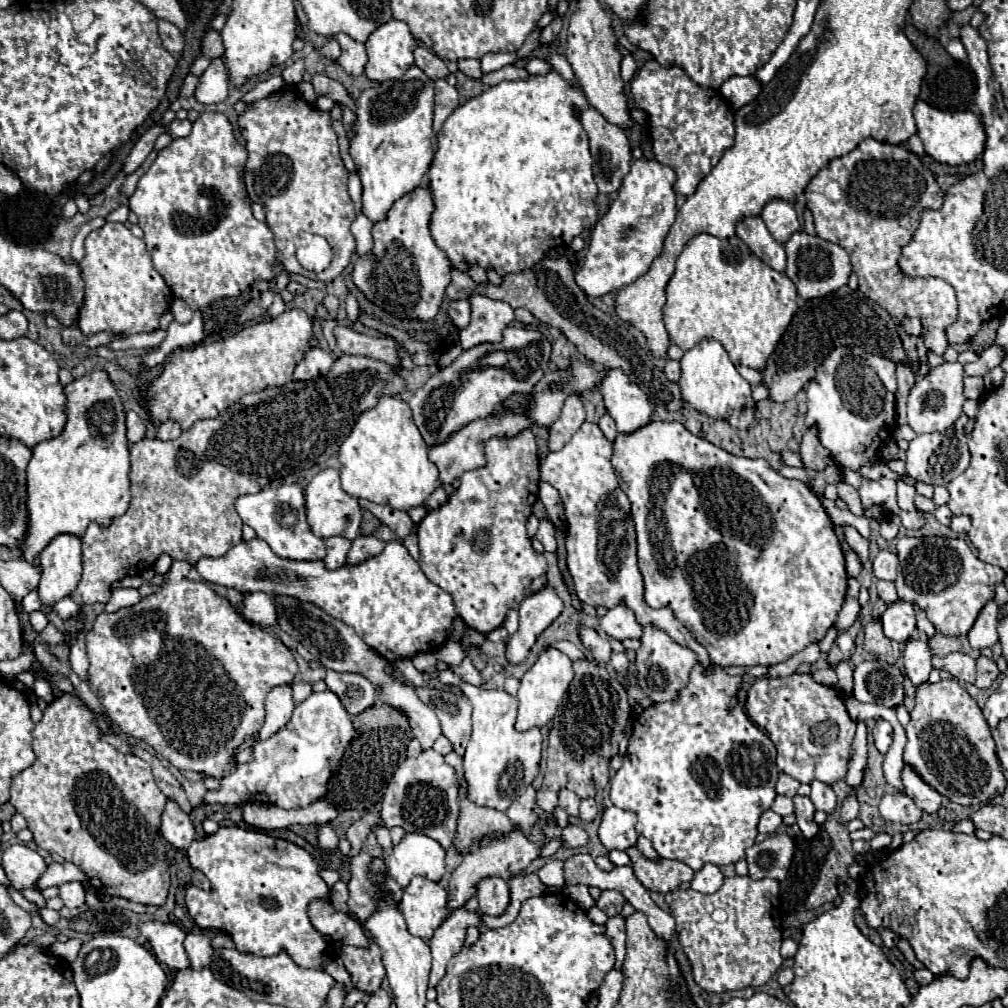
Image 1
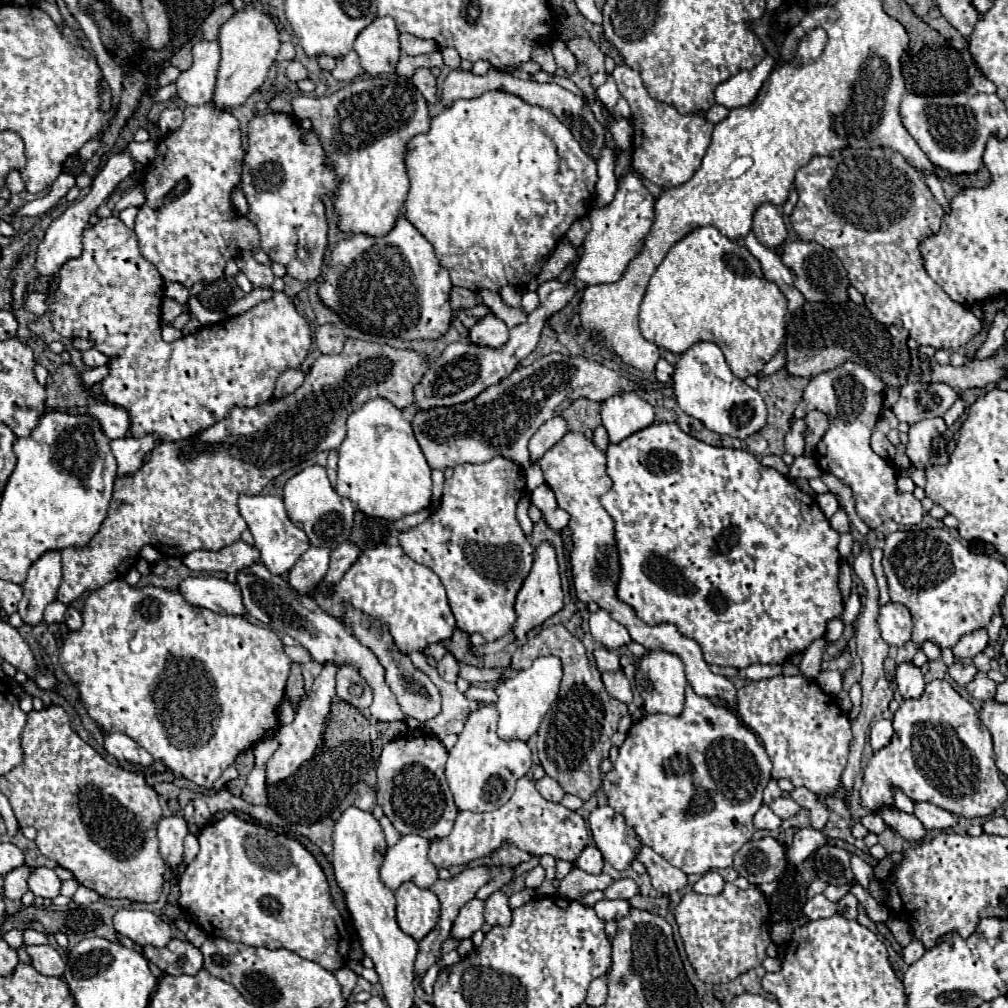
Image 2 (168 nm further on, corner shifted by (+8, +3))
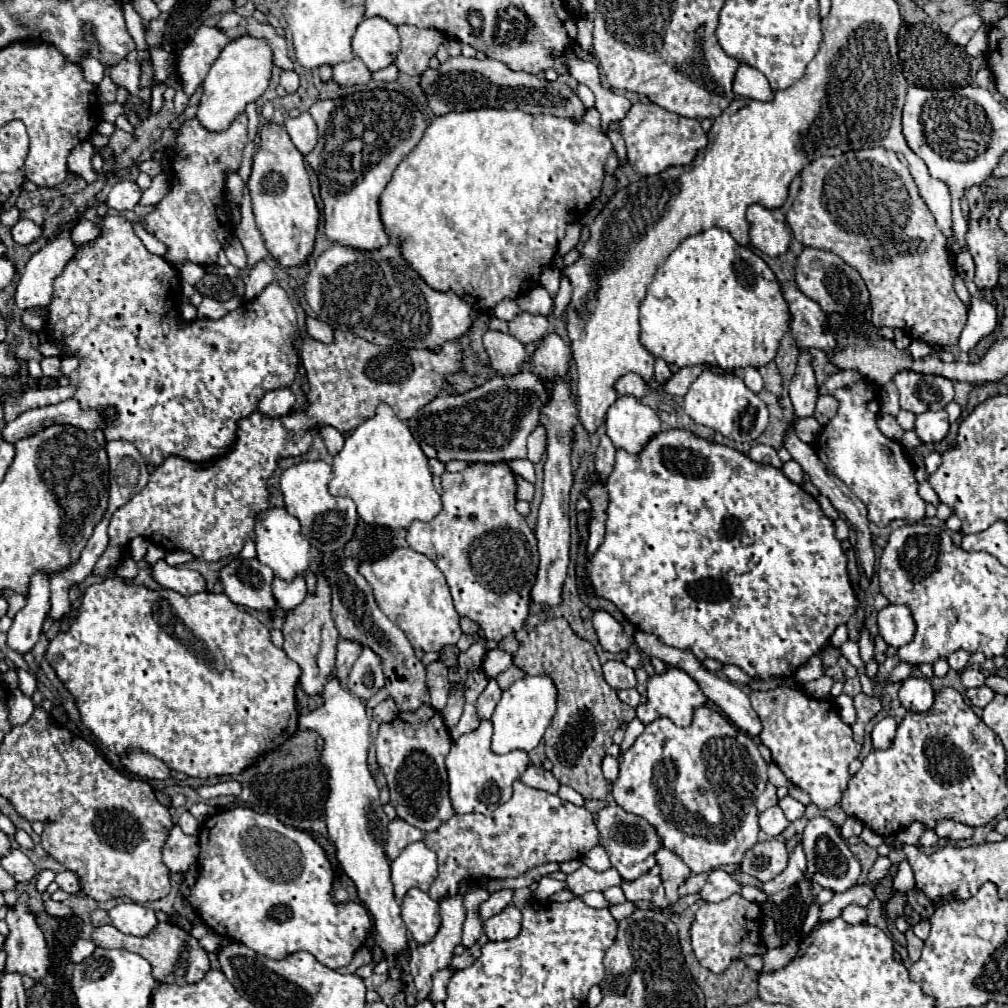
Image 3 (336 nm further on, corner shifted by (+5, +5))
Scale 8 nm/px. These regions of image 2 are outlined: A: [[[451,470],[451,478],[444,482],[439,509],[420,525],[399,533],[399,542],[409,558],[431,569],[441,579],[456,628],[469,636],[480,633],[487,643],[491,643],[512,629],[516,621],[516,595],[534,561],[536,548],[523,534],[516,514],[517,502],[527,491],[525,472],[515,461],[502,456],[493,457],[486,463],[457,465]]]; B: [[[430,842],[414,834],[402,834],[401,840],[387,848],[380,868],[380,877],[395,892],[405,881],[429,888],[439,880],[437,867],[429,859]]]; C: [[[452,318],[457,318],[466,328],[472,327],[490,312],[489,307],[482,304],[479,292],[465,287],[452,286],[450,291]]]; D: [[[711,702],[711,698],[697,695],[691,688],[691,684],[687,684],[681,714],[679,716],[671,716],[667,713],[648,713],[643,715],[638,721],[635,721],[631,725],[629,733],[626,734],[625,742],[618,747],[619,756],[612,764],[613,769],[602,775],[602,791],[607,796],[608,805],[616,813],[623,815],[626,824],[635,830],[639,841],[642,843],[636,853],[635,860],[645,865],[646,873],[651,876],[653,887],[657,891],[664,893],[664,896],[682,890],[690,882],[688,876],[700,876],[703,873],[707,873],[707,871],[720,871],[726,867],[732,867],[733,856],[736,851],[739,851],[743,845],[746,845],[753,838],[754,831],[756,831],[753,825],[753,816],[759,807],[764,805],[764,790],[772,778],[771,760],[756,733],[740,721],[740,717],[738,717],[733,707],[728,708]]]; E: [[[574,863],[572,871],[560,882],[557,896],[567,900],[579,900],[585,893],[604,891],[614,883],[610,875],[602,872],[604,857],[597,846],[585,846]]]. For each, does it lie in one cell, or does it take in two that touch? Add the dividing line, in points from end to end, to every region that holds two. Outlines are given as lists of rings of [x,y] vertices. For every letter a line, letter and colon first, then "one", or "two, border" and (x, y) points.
A: one
B: one
C: two, border (481, 304), (466, 307), (452, 310)
D: two, border (641, 844), (650, 846), (688, 875)
E: two, border (574, 868), (581, 868), (591, 874), (602, 872)

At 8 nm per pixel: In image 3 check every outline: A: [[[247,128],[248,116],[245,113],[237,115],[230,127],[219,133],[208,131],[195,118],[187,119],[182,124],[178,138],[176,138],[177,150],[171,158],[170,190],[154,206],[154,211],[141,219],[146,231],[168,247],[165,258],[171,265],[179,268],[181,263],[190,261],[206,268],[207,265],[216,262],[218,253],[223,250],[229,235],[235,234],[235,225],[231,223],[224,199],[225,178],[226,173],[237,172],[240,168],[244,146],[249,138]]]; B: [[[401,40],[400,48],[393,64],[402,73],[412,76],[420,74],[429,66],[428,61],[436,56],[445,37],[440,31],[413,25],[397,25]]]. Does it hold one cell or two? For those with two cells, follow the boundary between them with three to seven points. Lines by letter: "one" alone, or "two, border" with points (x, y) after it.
A: one
B: one

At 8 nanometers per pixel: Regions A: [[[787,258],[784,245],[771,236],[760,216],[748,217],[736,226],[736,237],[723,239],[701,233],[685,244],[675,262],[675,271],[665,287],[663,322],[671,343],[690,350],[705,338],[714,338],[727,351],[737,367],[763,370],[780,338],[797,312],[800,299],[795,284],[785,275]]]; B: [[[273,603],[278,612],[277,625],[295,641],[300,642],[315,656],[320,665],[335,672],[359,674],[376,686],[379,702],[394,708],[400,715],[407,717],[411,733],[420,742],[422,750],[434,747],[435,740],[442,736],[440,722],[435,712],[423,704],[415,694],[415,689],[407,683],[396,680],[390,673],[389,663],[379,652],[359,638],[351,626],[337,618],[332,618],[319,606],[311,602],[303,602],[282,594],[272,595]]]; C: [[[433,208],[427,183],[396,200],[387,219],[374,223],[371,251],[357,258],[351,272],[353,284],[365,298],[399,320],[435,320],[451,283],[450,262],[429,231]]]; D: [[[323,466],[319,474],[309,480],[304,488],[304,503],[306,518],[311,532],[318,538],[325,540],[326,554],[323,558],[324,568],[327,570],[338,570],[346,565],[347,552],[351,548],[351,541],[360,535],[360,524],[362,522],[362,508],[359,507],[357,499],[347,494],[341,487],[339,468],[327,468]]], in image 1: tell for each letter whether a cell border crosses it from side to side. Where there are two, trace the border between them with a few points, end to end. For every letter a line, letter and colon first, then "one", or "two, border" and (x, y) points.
A: two, border (736, 237), (761, 260), (783, 273)
B: one
C: one
D: two, border (325, 540), (333, 535), (341, 535), (350, 541)

